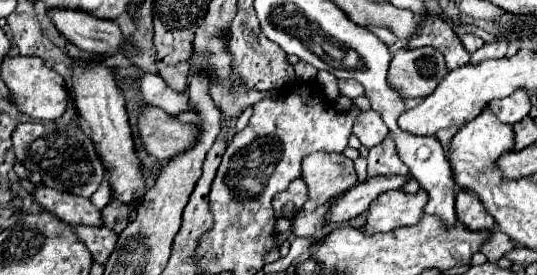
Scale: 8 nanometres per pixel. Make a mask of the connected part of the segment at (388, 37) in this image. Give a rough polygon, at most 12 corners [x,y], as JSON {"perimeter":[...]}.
{"perimeter":[[366,26],[387,46],[396,43],[396,36],[382,27]]}

